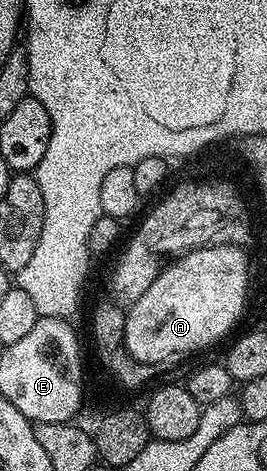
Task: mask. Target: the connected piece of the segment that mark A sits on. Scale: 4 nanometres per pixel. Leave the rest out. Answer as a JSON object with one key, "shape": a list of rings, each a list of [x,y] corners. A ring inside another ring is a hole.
{"shape":[[[215,245],[209,248],[191,250],[190,253],[183,253],[176,258],[172,263],[165,266],[162,272],[158,275],[151,287],[147,287],[147,291],[138,297],[128,306],[126,312],[126,327],[125,327],[125,347],[134,359],[139,363],[153,364],[160,366],[161,361],[169,361],[172,357],[177,357],[180,353],[193,353],[196,349],[205,349],[208,345],[216,343],[220,337],[225,337],[233,329],[233,324],[241,317],[241,312],[245,309],[245,296],[249,293],[249,261],[245,258],[246,250],[236,245]]]}

